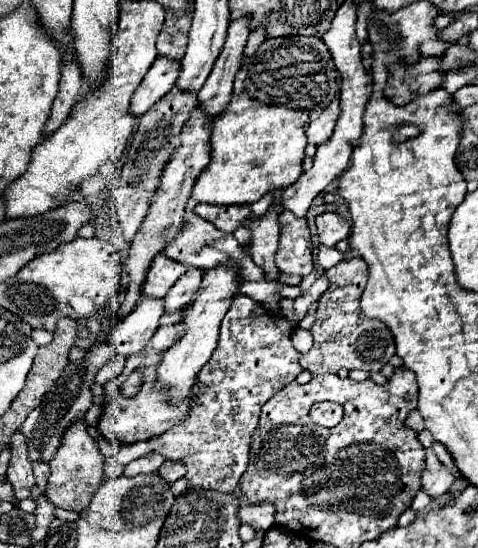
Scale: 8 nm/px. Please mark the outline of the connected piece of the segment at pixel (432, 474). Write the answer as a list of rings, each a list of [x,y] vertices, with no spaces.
[[[427,453],[425,463],[427,463],[427,467],[425,467],[423,477],[421,477],[421,489],[427,491],[431,499],[437,499],[439,495],[449,491],[455,477],[439,463],[435,453]]]

